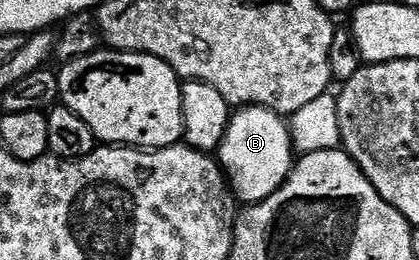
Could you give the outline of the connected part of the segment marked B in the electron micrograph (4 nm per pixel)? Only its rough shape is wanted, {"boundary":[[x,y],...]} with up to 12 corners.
{"boundary":[[239,107],[217,150],[244,206],[269,199],[297,160],[288,122]]}

